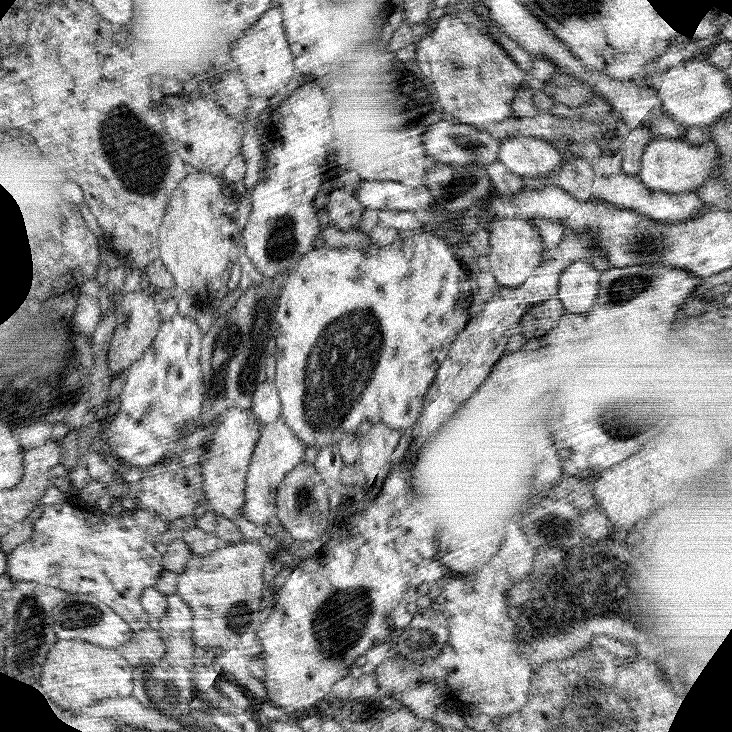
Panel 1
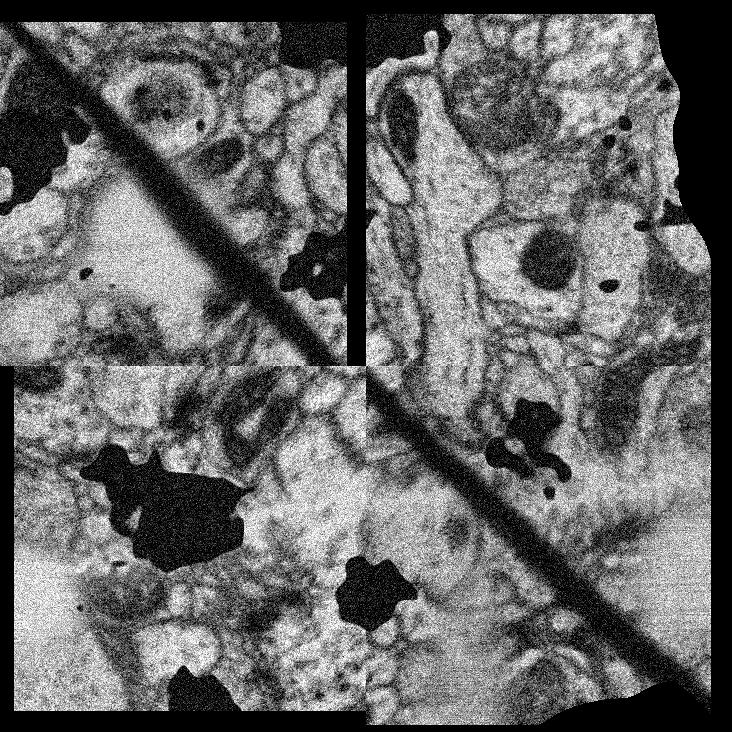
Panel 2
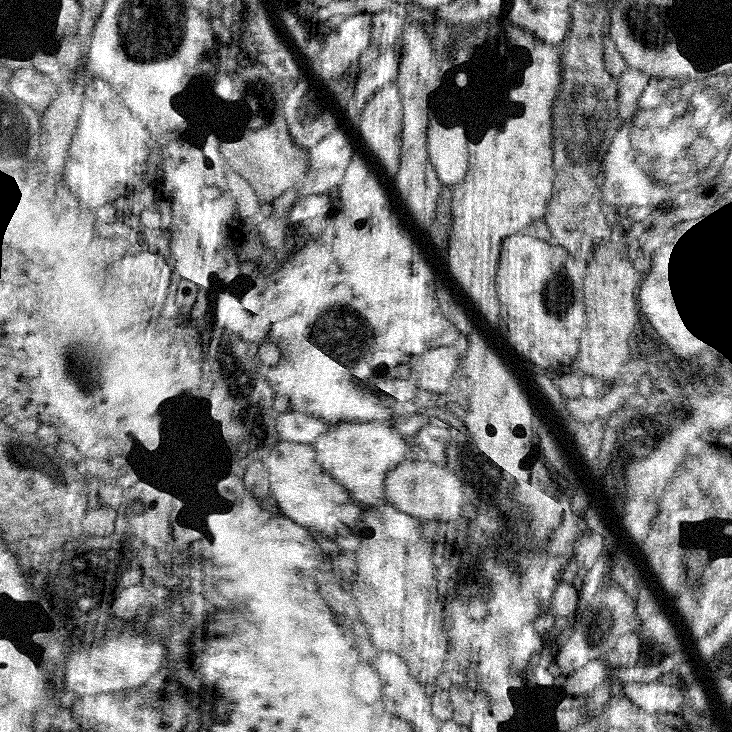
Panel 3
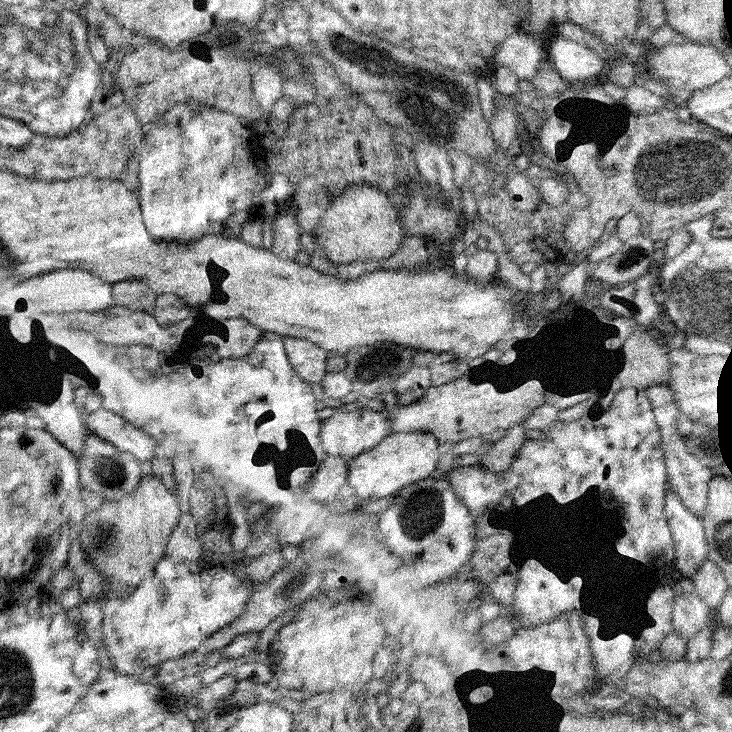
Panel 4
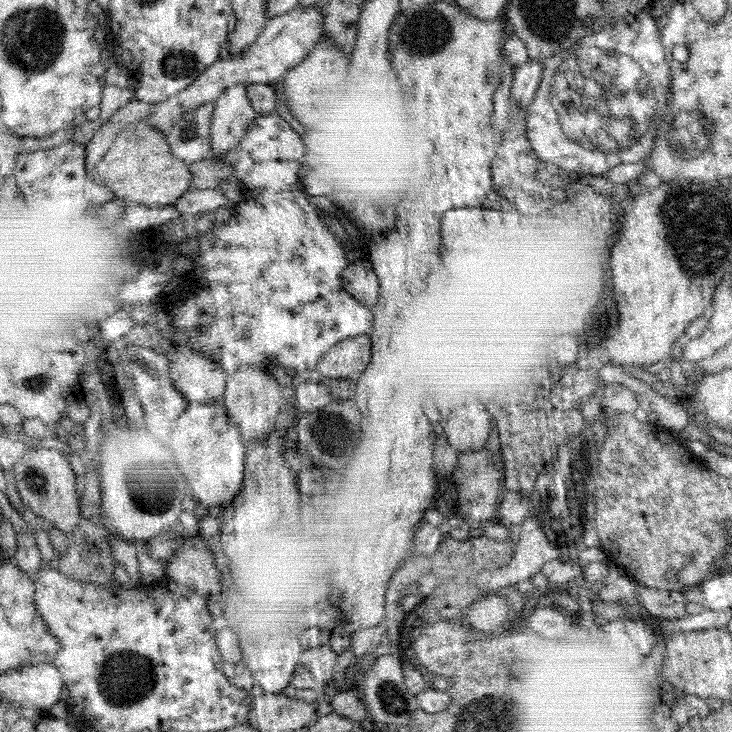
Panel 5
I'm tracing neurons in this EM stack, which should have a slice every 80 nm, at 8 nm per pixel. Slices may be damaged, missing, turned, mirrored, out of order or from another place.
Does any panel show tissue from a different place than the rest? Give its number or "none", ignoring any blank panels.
none

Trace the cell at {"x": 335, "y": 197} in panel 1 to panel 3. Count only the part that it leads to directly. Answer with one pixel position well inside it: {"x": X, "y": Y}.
{"x": 274, "y": 229}

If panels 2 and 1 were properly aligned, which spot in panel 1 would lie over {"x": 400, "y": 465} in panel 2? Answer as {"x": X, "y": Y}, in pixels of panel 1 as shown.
{"x": 283, "y": 538}

